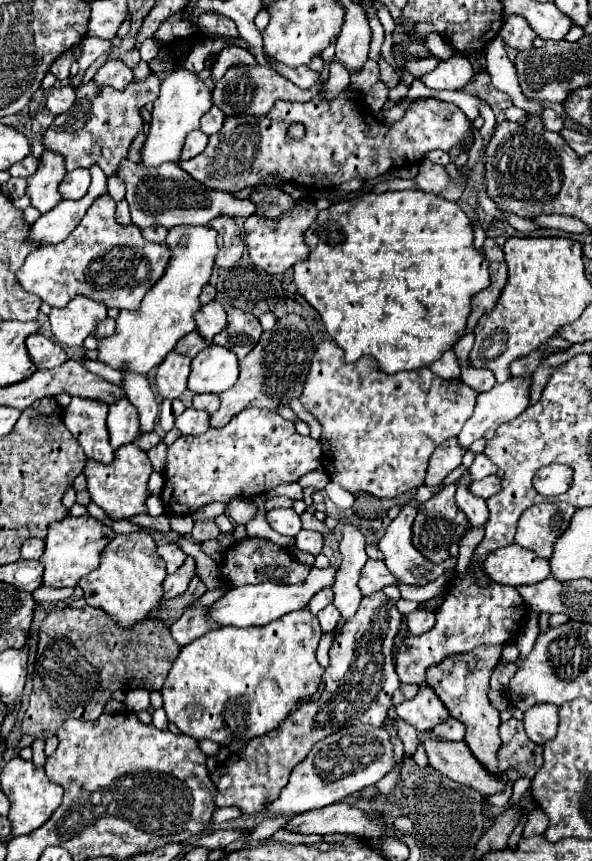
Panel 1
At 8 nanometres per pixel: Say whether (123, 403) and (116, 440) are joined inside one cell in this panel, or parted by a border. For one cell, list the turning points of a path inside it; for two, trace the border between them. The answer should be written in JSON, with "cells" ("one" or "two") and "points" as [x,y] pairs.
{"cells":"one","points":[[116,422]]}

